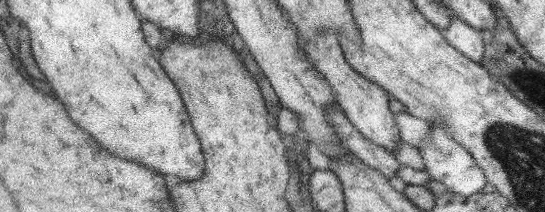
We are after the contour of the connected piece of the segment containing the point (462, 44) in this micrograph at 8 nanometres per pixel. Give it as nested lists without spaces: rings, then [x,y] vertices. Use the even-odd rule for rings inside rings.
[[[452,18],[448,28],[441,31],[444,40],[460,54],[479,64],[484,50],[479,31],[471,28],[458,18]]]

